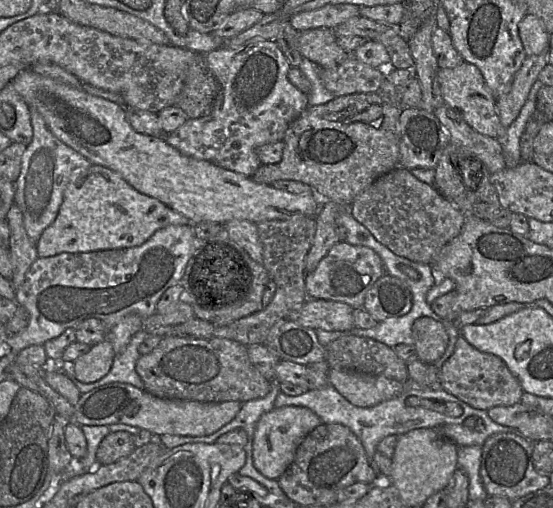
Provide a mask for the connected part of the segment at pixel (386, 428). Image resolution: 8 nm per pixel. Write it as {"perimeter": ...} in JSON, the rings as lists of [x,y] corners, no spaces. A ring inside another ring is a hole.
{"perimeter":[[[409,382],[407,383],[406,390],[400,395],[371,407],[355,406],[330,384],[321,389],[308,390],[298,396],[288,396],[283,392],[280,392],[275,399],[274,407],[282,408],[286,406],[309,408],[319,416],[323,423],[339,423],[348,427],[361,441],[365,449],[368,462],[377,476],[376,483],[379,483],[381,471],[377,463],[374,461],[374,454],[377,451],[378,443],[386,436],[401,436],[413,429],[434,428],[437,429],[441,435],[453,441],[457,446],[476,445],[482,447],[486,439],[493,434],[503,432],[518,433],[518,431],[512,427],[496,423],[489,417],[487,411],[471,407],[444,389],[434,391],[430,389],[410,388]],[[412,396],[420,399],[435,400],[438,402],[445,401],[456,403],[462,408],[462,414],[458,417],[452,417],[428,408],[422,409],[420,408],[420,405],[407,405],[407,398]],[[473,416],[478,416],[480,418],[479,425],[476,428],[466,427],[463,422],[468,417]]]}

